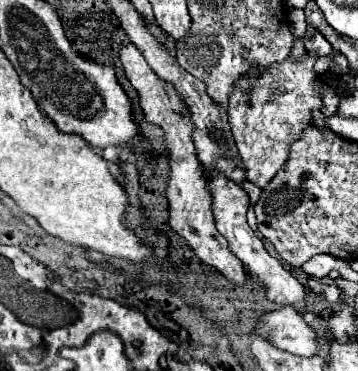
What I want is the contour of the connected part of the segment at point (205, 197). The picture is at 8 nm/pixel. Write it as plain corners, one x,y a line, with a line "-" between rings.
133,44
123,46
121,64
125,68
127,80
131,82
131,86
139,94
139,106
143,110
145,120
149,124
161,126
163,134
165,134
167,158
169,158
169,170
171,170
169,182
167,182
167,202
169,202
169,226
171,226
171,230
177,232
189,244
189,248
195,252
195,256
203,264
215,268
225,278
229,278
233,284
243,286
245,278
247,278
247,272
245,272
241,260
235,258
229,252
225,238
215,228
213,212
211,212
211,206
209,206
211,204
209,188
205,184
205,176
201,174
201,164
197,160
197,152
195,152
195,146
193,146
193,140
191,140
193,124
191,124
191,118
189,118
189,112
187,112
185,104
181,102
181,96
177,96
177,92
171,84
165,84
155,76
155,72
145,62
143,54

